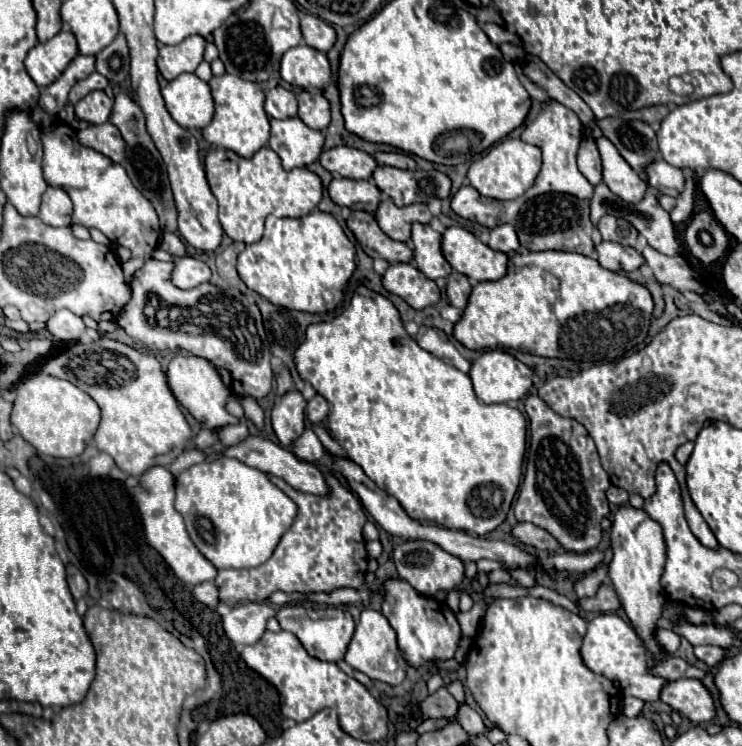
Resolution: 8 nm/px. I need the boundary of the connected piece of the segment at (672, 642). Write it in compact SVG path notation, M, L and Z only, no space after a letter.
M658 629L656 637L662 643L662 647L666 649L666 653L674 653L678 649L678 645L680 645L680 637L672 629Z

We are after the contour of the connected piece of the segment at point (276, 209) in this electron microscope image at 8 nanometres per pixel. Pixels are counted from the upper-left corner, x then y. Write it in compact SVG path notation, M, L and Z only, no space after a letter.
M216 147L212 149L206 159L204 159L204 169L206 169L206 177L208 177L208 183L210 183L210 189L212 193L216 195L218 199L218 205L220 205L220 223L222 223L222 229L224 233L234 239L234 241L242 241L246 245L250 243L256 243L260 237L262 237L262 231L264 231L264 219L268 215L274 215L274 217L304 217L308 215L312 209L316 209L316 205L320 203L322 199L322 181L316 173L312 173L310 169L306 167L300 167L300 169L292 169L292 171L284 171L282 169L282 163L280 163L280 157L270 149L270 147L262 147L254 157L250 159L244 159L240 155L236 155L234 151L228 151L228 149L222 149L222 147Z

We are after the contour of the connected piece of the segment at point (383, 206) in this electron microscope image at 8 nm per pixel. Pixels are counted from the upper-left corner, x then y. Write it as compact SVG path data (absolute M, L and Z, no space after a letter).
M390 197L384 199L376 211L376 221L378 221L380 229L394 241L408 241L410 225L414 221L428 223L430 219L432 219L432 213L428 211L426 205L416 203L416 205L396 207Z

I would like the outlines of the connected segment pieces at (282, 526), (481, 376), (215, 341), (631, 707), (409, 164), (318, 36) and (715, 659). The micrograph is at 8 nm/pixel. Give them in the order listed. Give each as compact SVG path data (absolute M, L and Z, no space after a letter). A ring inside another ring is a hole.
M220 457L210 463L192 465L176 477L176 511L184 517L186 529L194 545L208 557L218 569L244 569L258 567L270 559L280 537L292 527L296 517L296 503L282 493L266 473L244 465L238 459Z
M484 351L468 375L480 401L508 403L528 395L534 373L506 351Z
M148 259L144 263L142 269L136 271L134 275L134 281L130 283L132 287L132 299L128 301L128 305L120 311L118 315L118 325L132 337L132 339L138 339L142 341L148 349L152 351L166 351L166 349L184 349L192 355L198 355L198 357L204 357L208 359L214 369L218 371L220 379L224 381L224 385L236 393L236 395L242 395L242 397L254 397L254 399L264 399L270 389L272 389L272 379L274 379L274 373L272 373L272 367L270 367L270 345L268 345L268 339L266 339L266 333L264 333L264 325L262 325L262 315L258 311L258 307L254 303L250 303L246 297L232 297L228 295L226 291L222 291L220 287L212 285L212 283L202 283L194 289L178 289L172 281L170 281L170 275L174 271L174 263L164 263L164 261L156 261L156 259ZM154 293L156 297L164 299L164 303L168 305L176 305L176 307L182 307L182 309L190 309L190 307L196 307L198 305L198 319L194 323L190 323L190 329L194 331L172 331L172 329L162 329L162 327L152 327L148 325L146 317L144 317L144 303L148 299L148 295Z
M624 697L624 699L622 699L622 713L624 713L626 717L636 717L636 715L640 715L642 707L644 707L644 701L642 701L642 699L636 699L636 697Z
M374 153L374 157L380 165L390 165L398 169L416 169L414 159L406 153Z
M302 15L302 35L308 45L320 49L322 53L330 51L332 45L336 43L334 27L314 15Z
M700 645L700 647L694 647L694 653L700 661L704 661L708 667L714 667L722 661L726 649L722 647L716 647L716 645Z

